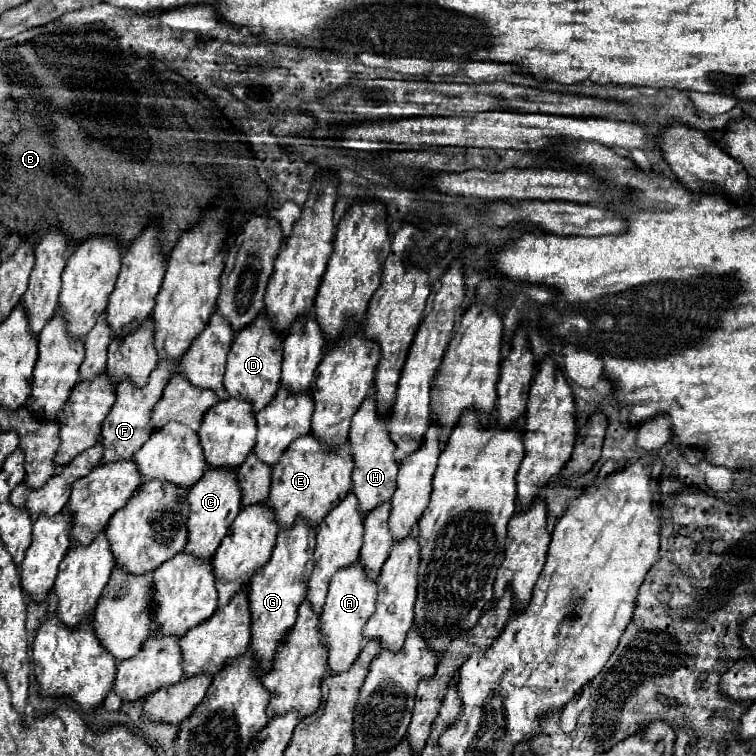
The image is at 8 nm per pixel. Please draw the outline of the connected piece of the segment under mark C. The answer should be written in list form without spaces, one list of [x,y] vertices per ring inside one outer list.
[[[208,468],[204,478],[192,486],[188,494],[190,512],[186,518],[188,526],[188,542],[182,552],[192,554],[200,562],[210,562],[222,538],[228,534],[234,518],[240,512],[240,490],[236,490],[236,470],[218,470]]]

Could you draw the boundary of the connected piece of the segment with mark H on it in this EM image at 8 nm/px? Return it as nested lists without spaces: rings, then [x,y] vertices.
[[[366,398],[360,410],[352,418],[350,426],[350,456],[354,460],[354,470],[352,470],[352,492],[358,498],[358,510],[362,516],[372,512],[384,502],[392,500],[392,494],[396,490],[396,474],[398,474],[398,464],[394,460],[394,444],[388,436],[388,418],[378,416],[376,412],[376,402],[374,398]]]

